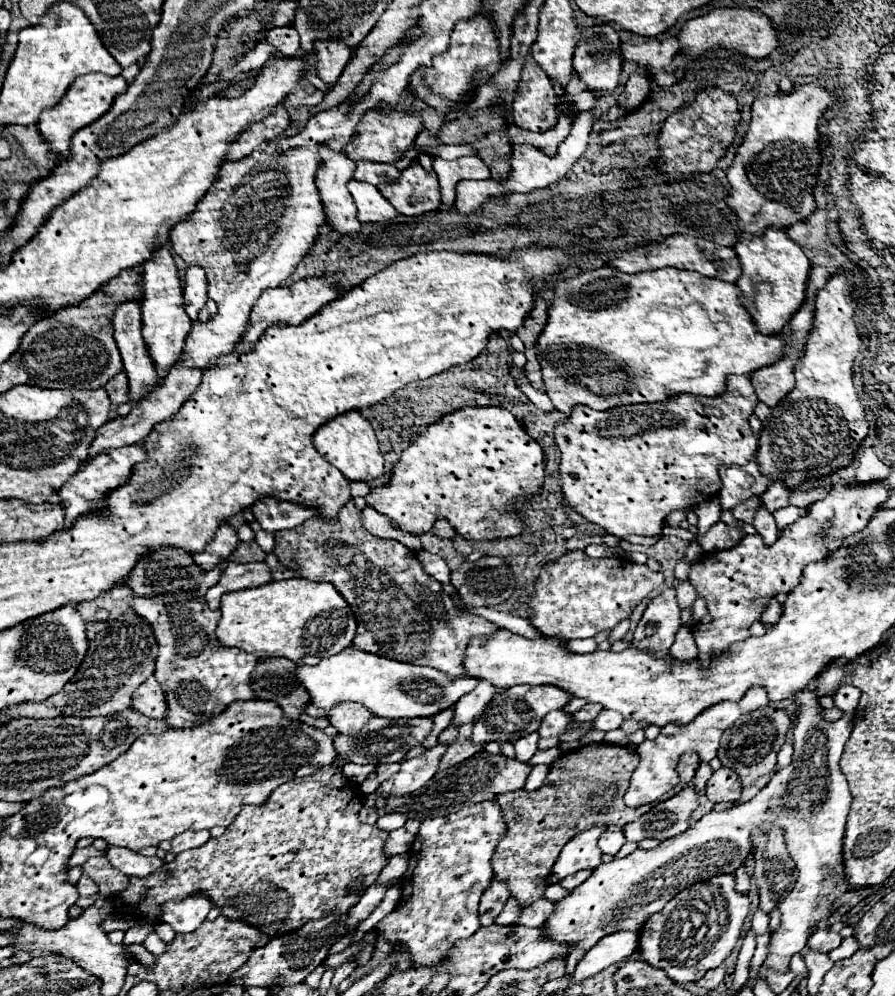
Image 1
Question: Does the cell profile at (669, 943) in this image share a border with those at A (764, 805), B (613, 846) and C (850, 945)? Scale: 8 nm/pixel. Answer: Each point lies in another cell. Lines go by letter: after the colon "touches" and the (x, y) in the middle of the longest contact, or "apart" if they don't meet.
A: touches (681, 891)
B: apart
C: apart

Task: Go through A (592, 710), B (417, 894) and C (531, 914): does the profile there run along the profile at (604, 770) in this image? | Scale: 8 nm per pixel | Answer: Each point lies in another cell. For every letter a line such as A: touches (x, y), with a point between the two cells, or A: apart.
A: apart
B: touches (500, 838)
C: touches (532, 902)

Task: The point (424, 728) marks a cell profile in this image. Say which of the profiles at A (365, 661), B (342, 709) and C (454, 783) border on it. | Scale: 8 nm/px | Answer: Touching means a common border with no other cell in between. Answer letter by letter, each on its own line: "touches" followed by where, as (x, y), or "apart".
A: touches (400, 718)
B: touches (358, 730)
C: apart

